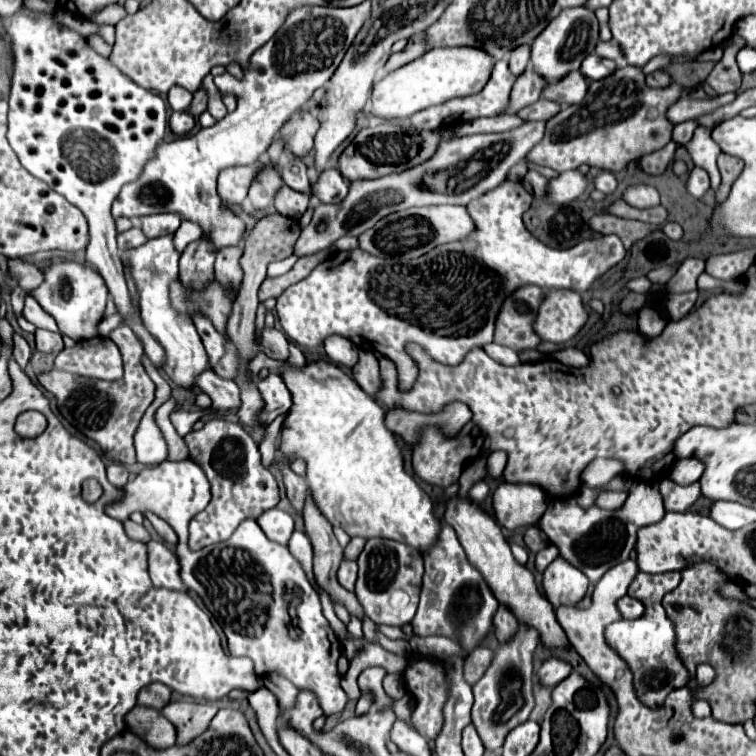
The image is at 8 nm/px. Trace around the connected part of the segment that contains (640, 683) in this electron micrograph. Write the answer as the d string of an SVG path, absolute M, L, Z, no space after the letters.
M670 571L670 573L660 573L660 575L650 575L650 573L638 573L628 587L627 594L646 607L644 615L634 619L634 621L618 621L610 623L610 631L606 629L606 643L626 659L632 675L634 675L634 691L642 703L646 703L650 709L656 709L658 705L664 703L666 695L674 689L680 689L688 683L688 671L684 663L680 661L676 649L674 649L674 625L666 617L664 607L662 607L662 597L672 591L680 583L682 575L680 571Z

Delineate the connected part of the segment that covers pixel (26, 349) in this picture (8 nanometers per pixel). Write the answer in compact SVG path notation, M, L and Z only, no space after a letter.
M14 333L14 353L12 353L12 357L16 359L16 363L18 363L22 369L26 367L28 359L32 357L32 349L30 349L30 345L26 343L26 339L24 339L22 335L16 335L16 333Z

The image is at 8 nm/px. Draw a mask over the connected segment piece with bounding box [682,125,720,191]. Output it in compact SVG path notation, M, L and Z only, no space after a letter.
M696 127L694 137L682 145L684 149L688 149L694 165L704 167L710 173L710 181L712 181L712 189L716 191L720 185L720 173L716 167L716 157L720 155L720 147L714 143L714 139L710 137L710 129L708 127Z

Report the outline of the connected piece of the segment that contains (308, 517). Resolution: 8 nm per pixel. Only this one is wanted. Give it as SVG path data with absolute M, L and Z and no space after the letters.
M308 497L304 505L304 523L306 523L306 535L312 541L314 547L314 575L316 583L330 595L332 601L342 603L350 615L358 617L360 621L366 617L362 611L362 605L358 603L356 595L346 591L338 583L338 567L342 563L342 547L338 545L332 525L322 517L318 507L314 505L312 497Z

